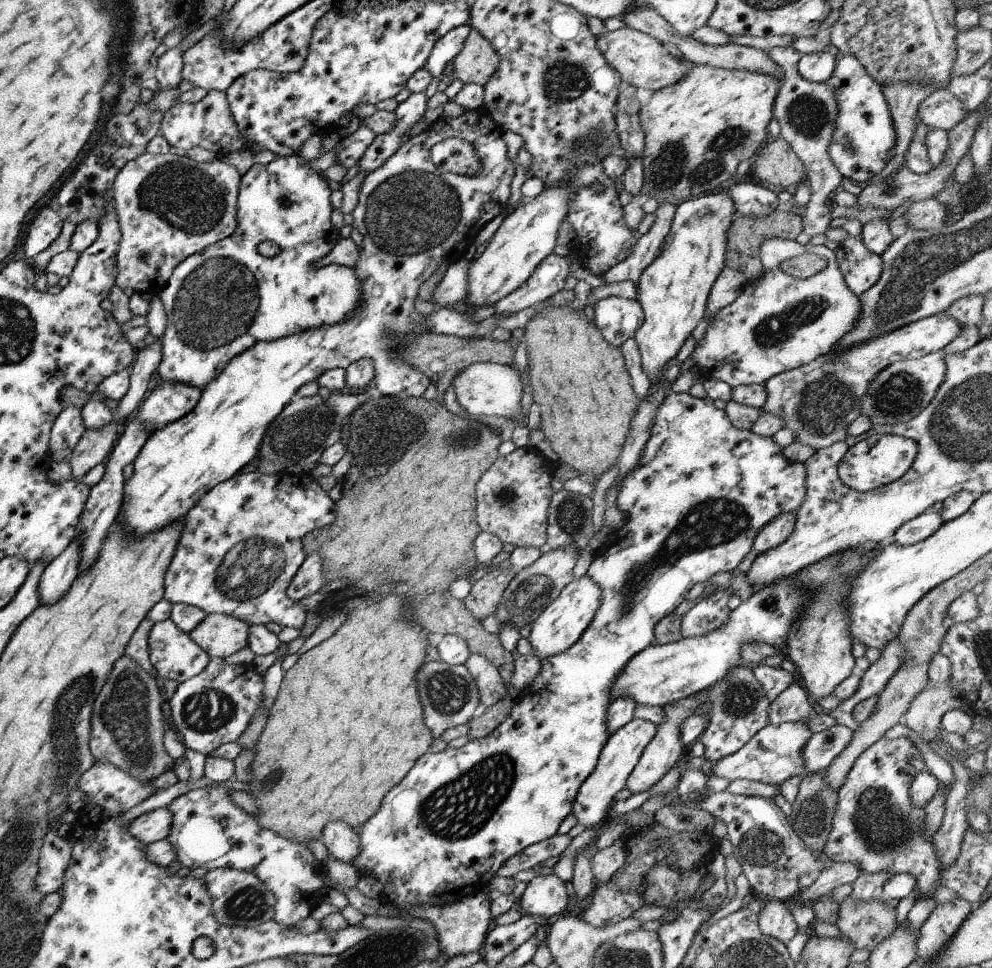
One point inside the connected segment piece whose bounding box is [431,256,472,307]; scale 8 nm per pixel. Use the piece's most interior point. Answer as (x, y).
(453, 288)

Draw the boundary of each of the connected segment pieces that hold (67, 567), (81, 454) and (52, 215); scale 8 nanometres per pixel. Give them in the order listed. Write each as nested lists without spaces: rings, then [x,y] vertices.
[[[74,537],[72,544],[44,568],[38,584],[40,606],[52,606],[70,590],[70,586],[79,575],[80,538]]]
[[[117,419],[112,424],[98,428],[98,430],[85,430],[80,442],[74,447],[68,459],[72,469],[72,478],[75,481],[82,478],[98,464],[104,463],[112,452],[118,439]]]
[[[50,207],[43,208],[41,212],[28,225],[28,234],[24,240],[24,254],[27,258],[33,258],[46,250],[62,230],[63,219]]]

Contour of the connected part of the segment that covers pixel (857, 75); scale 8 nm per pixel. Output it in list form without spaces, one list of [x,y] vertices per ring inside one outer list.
[[[839,56],[828,84],[834,88],[838,103],[836,126],[828,144],[828,154],[844,178],[856,180],[863,187],[884,170],[896,152],[896,130],[889,104],[881,85],[866,72],[855,56]]]

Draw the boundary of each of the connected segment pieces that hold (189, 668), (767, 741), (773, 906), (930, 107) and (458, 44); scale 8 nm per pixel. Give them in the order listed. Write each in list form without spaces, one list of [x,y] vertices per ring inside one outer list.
[[[172,619],[157,622],[150,631],[150,662],[164,680],[184,682],[208,666],[207,652],[182,632]]]
[[[804,722],[782,723],[778,726],[769,724],[752,736],[738,752],[709,764],[706,771],[709,775],[731,781],[738,778],[780,786],[792,776],[805,775],[805,758],[802,758],[802,750],[805,750],[806,742],[812,734],[812,730]]]
[[[764,900],[764,908],[758,914],[759,929],[770,938],[787,944],[794,936],[798,926],[785,902]]]
[[[946,88],[938,89],[927,96],[919,104],[918,114],[930,129],[949,131],[958,126],[964,118],[968,118],[970,110]]]
[[[466,23],[447,32],[436,44],[426,60],[425,69],[434,78],[440,78],[446,64],[464,48],[464,41],[470,34],[471,25]]]

